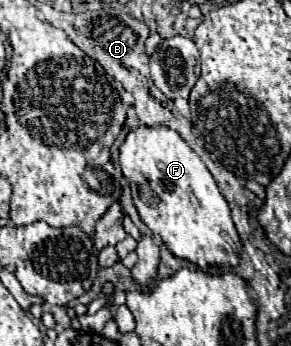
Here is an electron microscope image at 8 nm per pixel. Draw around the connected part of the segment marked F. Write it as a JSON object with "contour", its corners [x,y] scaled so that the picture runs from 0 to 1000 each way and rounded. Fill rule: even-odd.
{"contour":[[[478,361],[409,425],[409,477],[450,535],[450,569],[485,639],[553,679],[574,720],[670,766],[814,766],[828,691],[794,633],[787,592],[691,454],[636,402],[567,361]]]}

